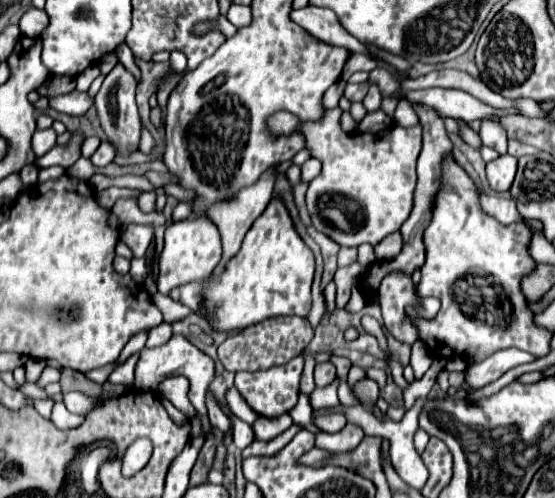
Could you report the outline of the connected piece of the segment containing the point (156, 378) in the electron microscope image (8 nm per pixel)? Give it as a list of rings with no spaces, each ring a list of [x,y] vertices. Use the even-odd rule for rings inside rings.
[[[172,335],[164,345],[160,347],[144,347],[140,351],[140,359],[138,359],[138,365],[136,365],[136,389],[140,391],[148,391],[148,389],[156,389],[160,385],[160,381],[164,381],[166,377],[172,377],[172,375],[184,375],[188,377],[190,382],[190,388],[188,398],[192,405],[195,407],[196,417],[200,419],[202,423],[202,429],[204,433],[210,431],[210,425],[208,425],[208,417],[206,417],[206,407],[204,407],[204,395],[208,391],[208,385],[214,377],[214,361],[202,353],[198,347],[194,347],[184,335]]]

